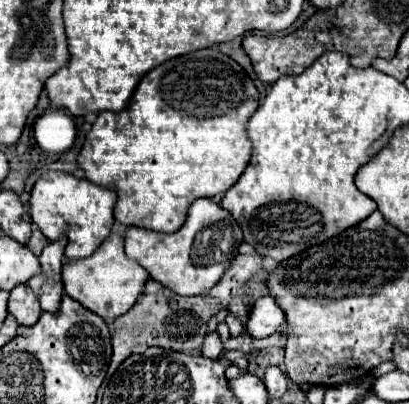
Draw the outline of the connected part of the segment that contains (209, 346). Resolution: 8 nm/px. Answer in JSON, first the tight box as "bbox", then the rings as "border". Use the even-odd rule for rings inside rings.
{"bbox":[201,331,223,359],"border":[[[215,331],[215,333],[209,333],[209,335],[205,337],[203,349],[201,349],[203,357],[207,357],[207,359],[219,359],[219,357],[221,357],[221,351],[223,351],[223,343],[219,341],[217,331]]]}

